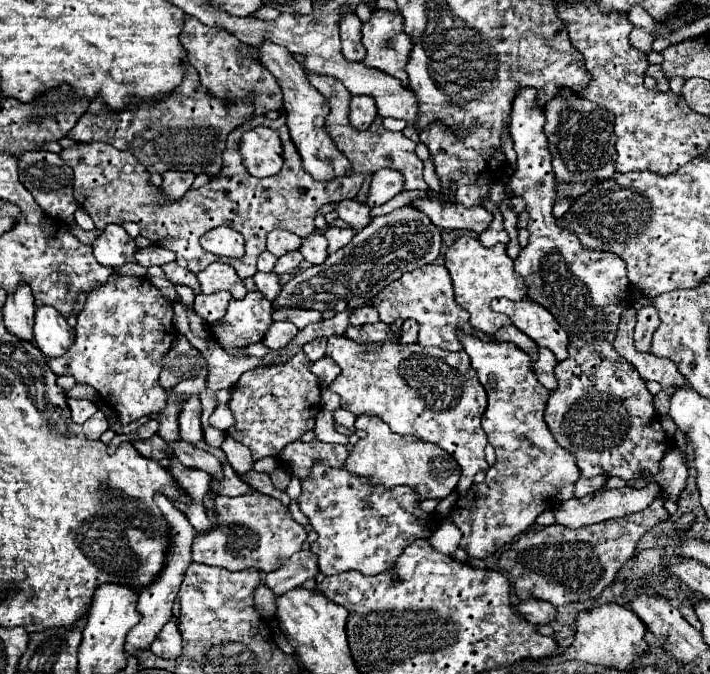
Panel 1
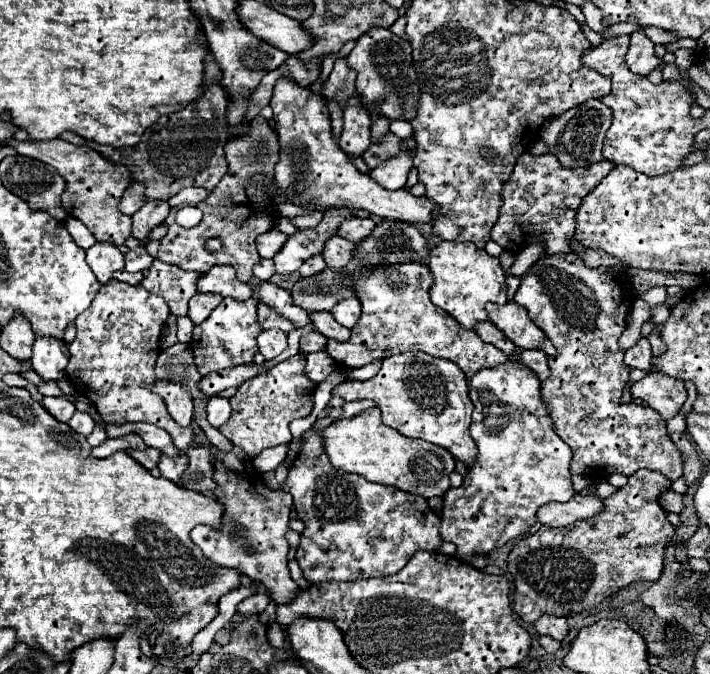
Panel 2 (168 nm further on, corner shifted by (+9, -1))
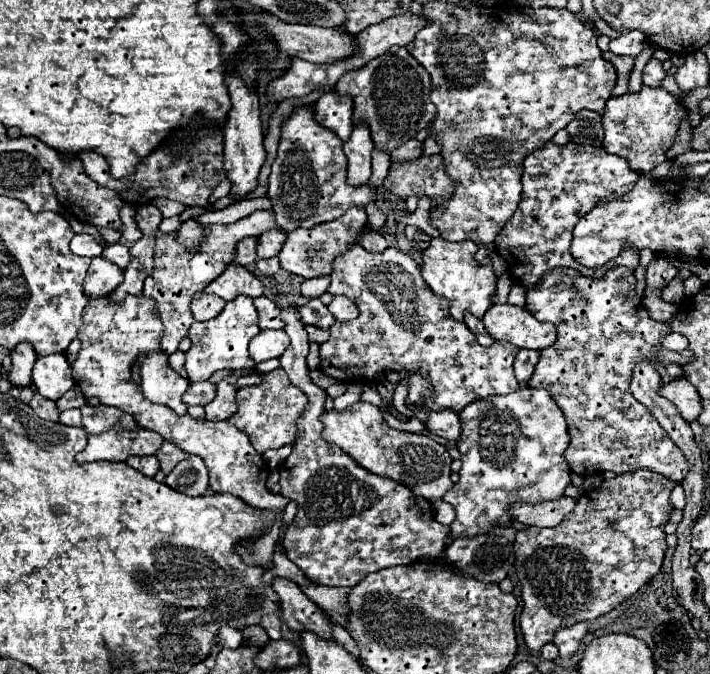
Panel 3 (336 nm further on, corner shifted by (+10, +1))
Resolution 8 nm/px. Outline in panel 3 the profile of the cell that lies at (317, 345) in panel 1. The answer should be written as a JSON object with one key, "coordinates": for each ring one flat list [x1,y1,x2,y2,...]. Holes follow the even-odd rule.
{"coordinates":[[306,326,306,332,308,332,308,342,322,344,322,342,326,342,330,338,328,330,322,330,322,328,316,328,316,326]]}

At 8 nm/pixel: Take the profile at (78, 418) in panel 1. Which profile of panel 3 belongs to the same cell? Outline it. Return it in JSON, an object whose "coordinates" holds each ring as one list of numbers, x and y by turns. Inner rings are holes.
{"coordinates":[[34,394,30,406,32,406,32,410,34,410,40,418,44,418,44,420,58,422,58,418,60,418,60,410,58,410,56,402,48,402,46,398,40,398,40,394]]}

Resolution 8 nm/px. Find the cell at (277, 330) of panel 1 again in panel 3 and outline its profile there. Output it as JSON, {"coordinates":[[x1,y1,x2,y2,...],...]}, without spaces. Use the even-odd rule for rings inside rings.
{"coordinates":[[262,330,250,342,250,356,254,362,280,358,286,346,288,346,288,336,284,334,284,330]]}

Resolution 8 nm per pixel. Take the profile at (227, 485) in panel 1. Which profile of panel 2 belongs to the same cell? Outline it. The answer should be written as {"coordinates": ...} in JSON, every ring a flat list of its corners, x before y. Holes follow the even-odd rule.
{"coordinates":[[191,422,191,426,197,432,197,442,203,446,193,446,187,450,189,466,181,474,179,486,187,488,187,490,195,490,195,492,213,492,217,486,213,480,213,460,209,454,211,444,209,444,207,436,203,434,203,430,195,422]]}

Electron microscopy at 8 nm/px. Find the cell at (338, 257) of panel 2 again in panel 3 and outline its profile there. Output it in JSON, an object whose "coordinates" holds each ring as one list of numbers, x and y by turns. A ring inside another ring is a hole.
{"coordinates":[[348,246,332,266,332,282,328,286,330,294,344,294,356,302,360,316,352,322,334,324,330,328,330,340,320,344,320,370,326,376,332,376,340,382,370,382,376,372,390,372,398,368,408,368,422,372,434,386,434,394,426,400,428,410,454,408,460,412,466,404,476,398,486,398,494,394,510,394,520,388,520,382,514,376,512,364,518,354,518,348,508,342,494,342,490,348,484,348,476,342,474,334,456,322,448,314,448,300,434,294,420,276,420,264,398,248,386,248,384,252,370,254,362,246]]}

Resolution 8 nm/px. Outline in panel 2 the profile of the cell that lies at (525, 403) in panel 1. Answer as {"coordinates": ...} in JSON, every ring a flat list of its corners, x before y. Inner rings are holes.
{"coordinates":[[519,362,503,364,501,368,487,368,477,372,469,380,469,398,473,402,473,422,471,438,477,444,477,460,469,466,465,480,459,488,449,488,443,496,443,518,441,518,441,538,457,546,455,556,461,560,471,560,473,554,487,554,505,542,523,536,537,522,535,512,547,502,567,502,573,498,575,490,571,484,571,448,555,434,549,410,539,394,541,380,529,372,529,368]]}

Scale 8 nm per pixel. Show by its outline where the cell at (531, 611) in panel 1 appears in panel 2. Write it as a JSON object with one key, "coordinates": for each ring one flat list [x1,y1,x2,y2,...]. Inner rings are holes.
{"coordinates":[[543,616,541,620,537,620,537,624,533,624,537,634,545,634,545,636,551,636,555,640,563,640,569,632,569,624,567,624,567,618,553,618,553,616]]}

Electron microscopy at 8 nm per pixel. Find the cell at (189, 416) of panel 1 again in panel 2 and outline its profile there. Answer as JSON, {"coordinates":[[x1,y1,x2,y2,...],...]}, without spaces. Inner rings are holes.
{"coordinates":[[155,380,153,392,165,400,167,410,177,424,181,424,181,426,191,424,193,402,191,402,191,390,187,386,167,382,167,380]]}

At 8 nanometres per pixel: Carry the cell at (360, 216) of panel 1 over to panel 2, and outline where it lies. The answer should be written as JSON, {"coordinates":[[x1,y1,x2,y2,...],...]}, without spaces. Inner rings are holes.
{"coordinates":[[353,218,353,220,345,220,345,224,341,224,339,228,339,236,353,242,353,244,359,244,363,242,375,228,375,222,371,218]]}

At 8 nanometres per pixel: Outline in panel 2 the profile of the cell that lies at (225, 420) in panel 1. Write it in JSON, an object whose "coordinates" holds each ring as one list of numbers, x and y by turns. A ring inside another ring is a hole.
{"coordinates":[[213,396,209,398,209,404,207,404,207,420,211,426,219,428,221,424,225,424,231,416,231,404,227,398,223,396]]}

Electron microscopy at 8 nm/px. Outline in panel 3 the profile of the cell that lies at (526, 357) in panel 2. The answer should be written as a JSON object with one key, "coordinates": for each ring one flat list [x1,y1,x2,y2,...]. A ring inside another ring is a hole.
{"coordinates":[[520,350,516,360,514,360,514,374,518,378,520,384,526,384,528,378,534,374,534,366,540,358,540,352,538,350]]}

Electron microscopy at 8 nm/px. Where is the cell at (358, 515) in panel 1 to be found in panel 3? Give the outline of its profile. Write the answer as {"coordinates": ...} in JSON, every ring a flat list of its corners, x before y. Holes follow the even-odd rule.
{"coordinates":[[278,304,278,308,286,322,284,332,290,336,290,346,280,356,280,364,290,382,308,396,308,404,298,418,296,444,280,468,280,494,298,502,296,518,284,536,288,558,316,584,356,586,370,572,412,564,422,556,440,556,446,550,450,530,436,522,428,500,418,500,406,486,364,470,348,454,322,440,320,416,328,394,308,374,308,340,300,312,294,306]]}

